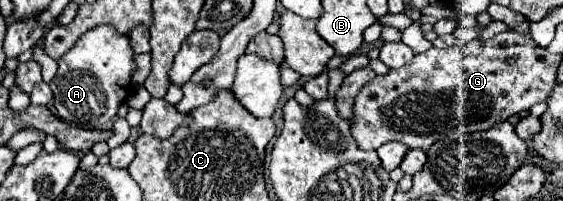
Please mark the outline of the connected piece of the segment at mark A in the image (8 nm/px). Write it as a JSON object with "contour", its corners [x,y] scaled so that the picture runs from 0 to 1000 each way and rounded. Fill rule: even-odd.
{"contour":[[[192,129],[156,149],[135,229],[103,308],[103,358],[89,408],[96,458],[96,537],[103,587],[142,637],[192,637],[206,577],[213,507],[224,498],[231,368],[238,338],[227,179],[213,179]]]}

